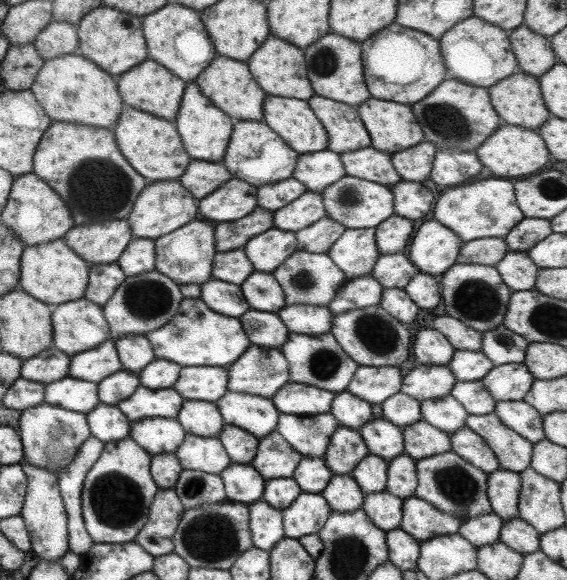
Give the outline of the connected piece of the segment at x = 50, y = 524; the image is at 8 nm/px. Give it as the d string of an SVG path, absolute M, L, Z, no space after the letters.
M24 462L21 463L22 471L26 475L26 495L23 501L20 516L28 533L31 544L30 550L40 560L56 562L68 551L67 545L67 515L63 506L56 483L57 474L48 472L39 467L34 467Z

